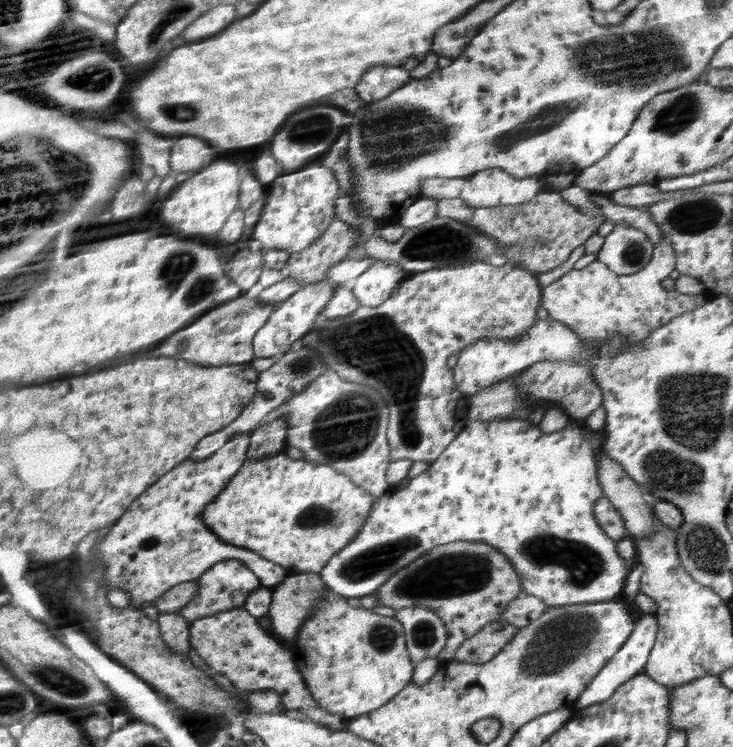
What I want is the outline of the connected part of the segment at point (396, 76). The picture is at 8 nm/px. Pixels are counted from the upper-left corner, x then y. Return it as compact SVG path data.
M372 66L364 74L364 82L356 86L356 92L364 103L369 103L383 99L410 79L410 71L403 66Z

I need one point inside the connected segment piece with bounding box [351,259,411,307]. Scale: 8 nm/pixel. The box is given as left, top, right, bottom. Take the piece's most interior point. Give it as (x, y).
(373, 287)

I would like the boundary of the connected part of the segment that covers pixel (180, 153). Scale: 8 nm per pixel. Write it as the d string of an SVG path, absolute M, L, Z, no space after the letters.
M186 136L176 142L172 150L171 161L172 170L176 170L176 174L200 170L206 166L206 162L208 164L212 162L212 148L196 136Z

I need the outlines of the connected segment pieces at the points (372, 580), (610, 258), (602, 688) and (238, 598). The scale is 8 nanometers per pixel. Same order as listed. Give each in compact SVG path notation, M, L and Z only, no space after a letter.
M518 414L518 417L509 420L500 418L499 421L494 422L469 421L459 437L444 450L444 453L430 461L430 468L426 472L412 478L405 488L393 488L387 494L376 496L373 510L363 529L360 530L359 536L350 545L344 546L342 550L336 553L327 562L327 565L318 572L323 577L327 588L348 599L364 597L374 593L392 576L395 576L400 569L418 561L419 558L430 553L436 546L447 545L452 541L470 540L470 542L488 544L488 546L500 550L500 554L506 555L511 560L512 566L519 572L520 579L523 580L522 595L536 596L550 608L564 605L590 605L596 602L622 599L622 588L624 588L624 578L628 574L628 568L624 566L624 562L622 562L624 558L617 550L618 542L599 526L594 516L595 502L602 497L603 489L598 479L598 462L596 462L599 451L592 446L588 430L584 428L584 424L580 424L580 421L570 420L567 423L562 423L555 433L545 434L539 425L534 426L532 422L528 422L527 417L526 414Z
M614 224L613 230L604 237L604 244L597 260L607 264L616 274L628 275L642 270L652 260L653 244L641 230L628 224Z
M642 614L639 624L635 626L634 632L628 637L628 640L620 647L620 654L616 654L616 658L612 658L612 662L608 661L608 666L603 666L600 674L592 678L590 685L584 690L584 698L580 698L580 709L588 708L592 704L604 702L606 698L610 698L622 684L634 678L636 674L643 672L646 662L648 661L652 647L656 640L658 630L658 620L652 614Z
M228 559L212 565L212 568L204 572L203 576L199 578L199 582L200 593L181 610L184 618L190 620L190 624L194 624L196 620L200 620L202 617L210 617L225 610L242 607L246 598L250 596L250 592L254 592L256 588L261 586L258 576L248 568L248 565L236 559Z

